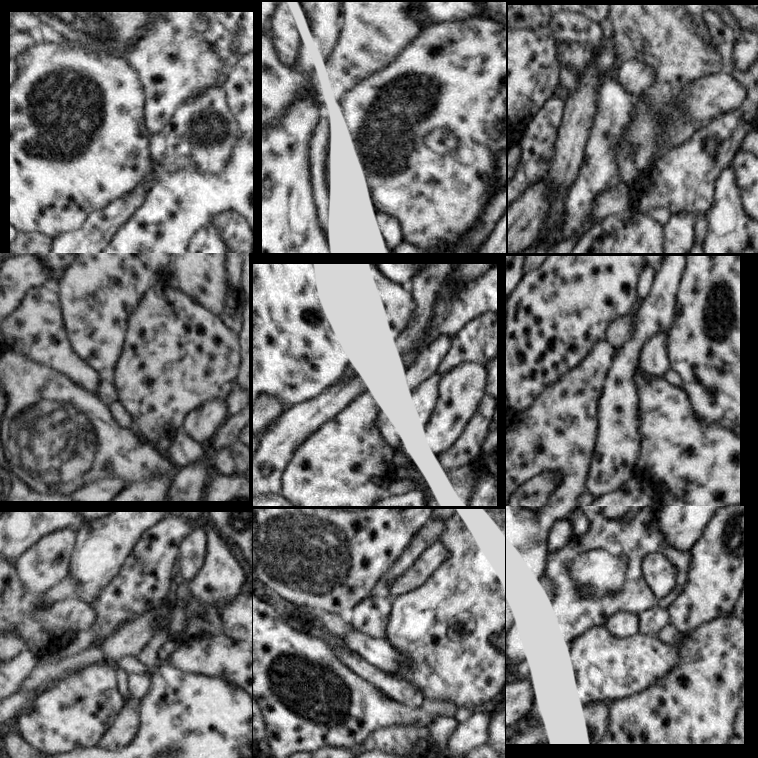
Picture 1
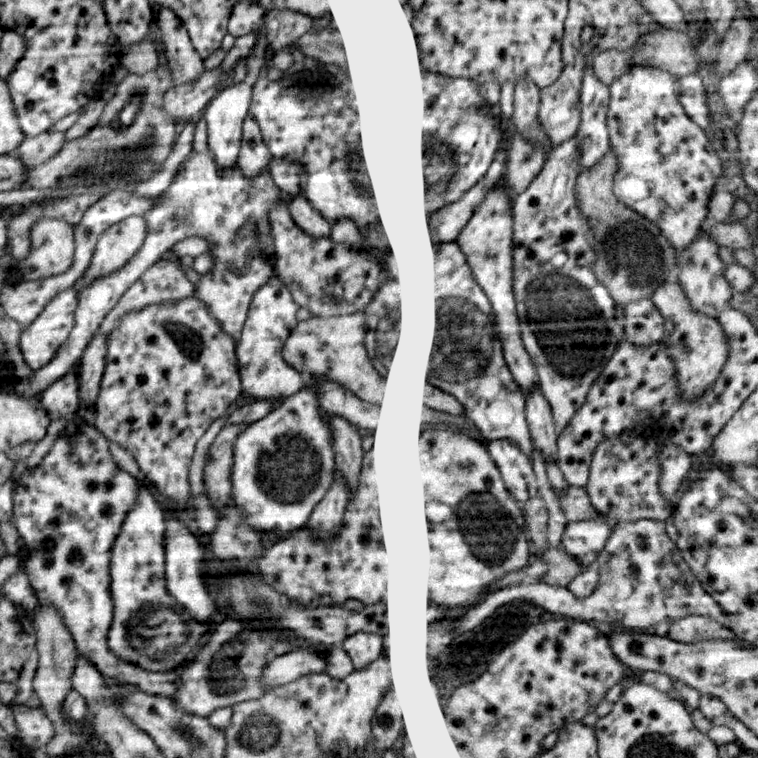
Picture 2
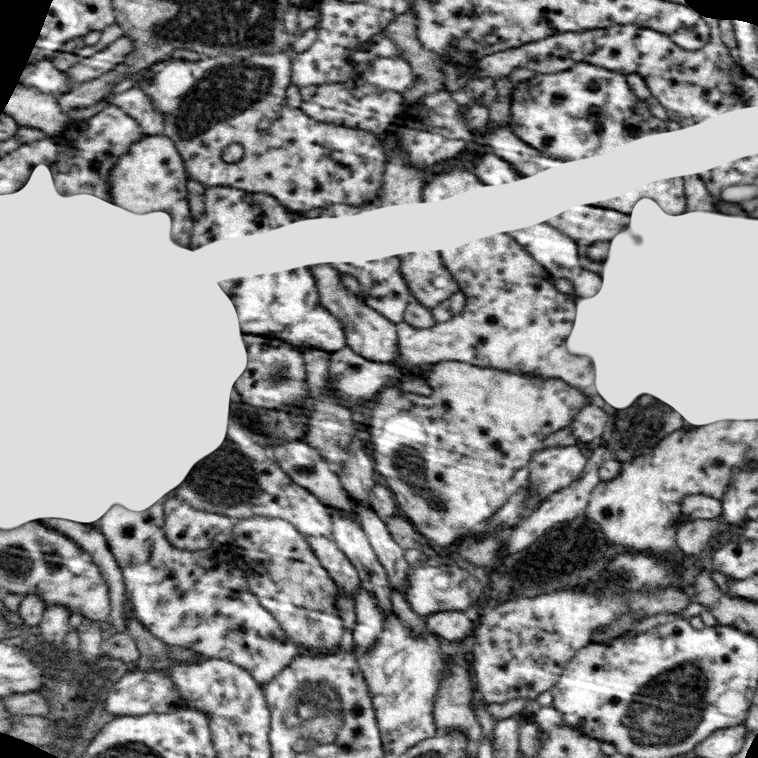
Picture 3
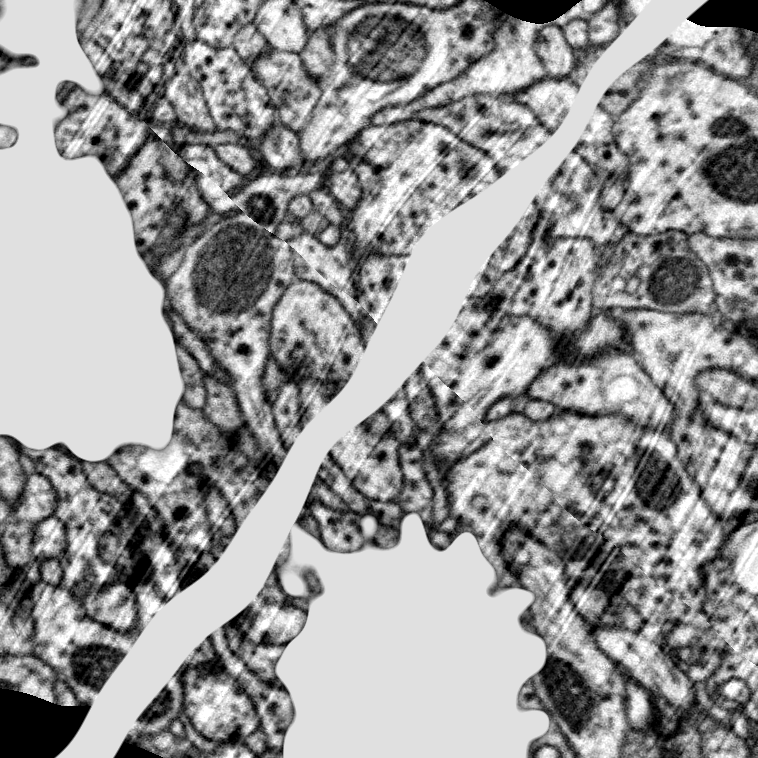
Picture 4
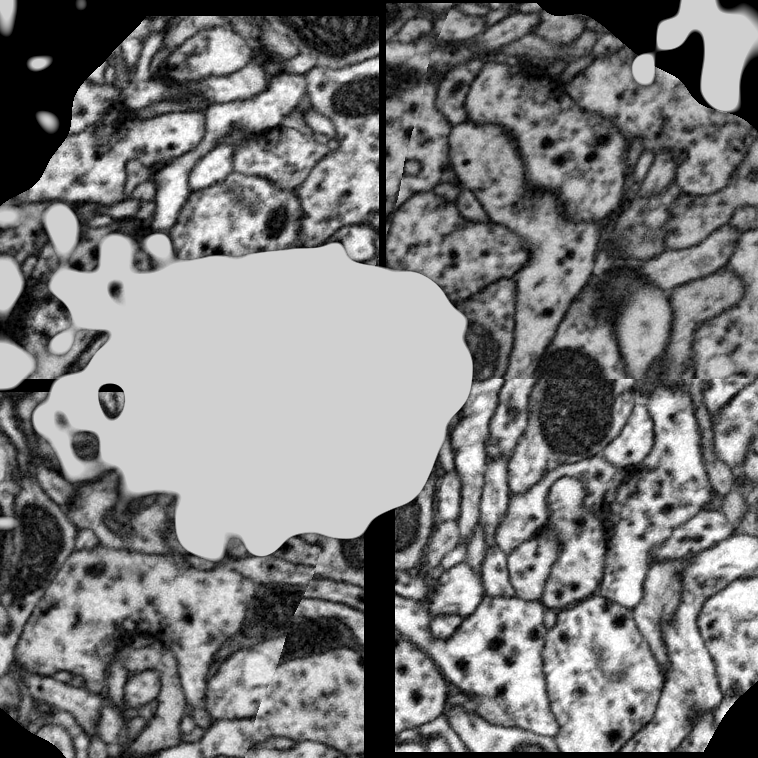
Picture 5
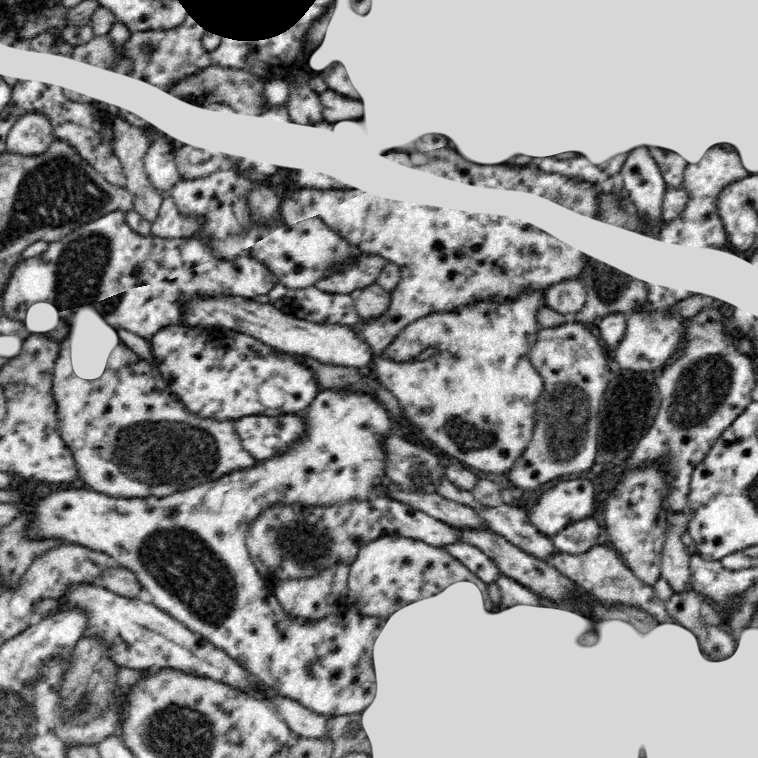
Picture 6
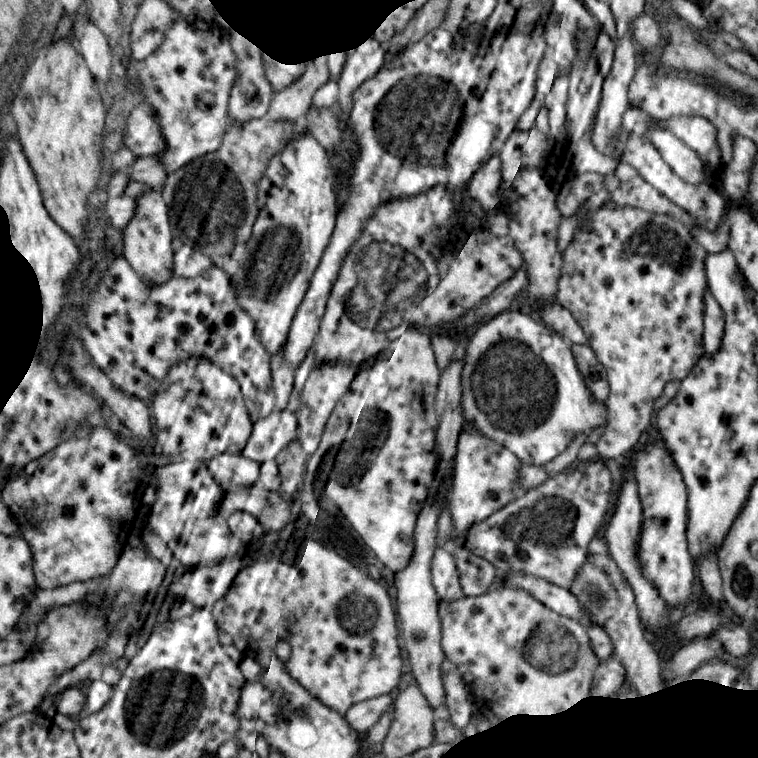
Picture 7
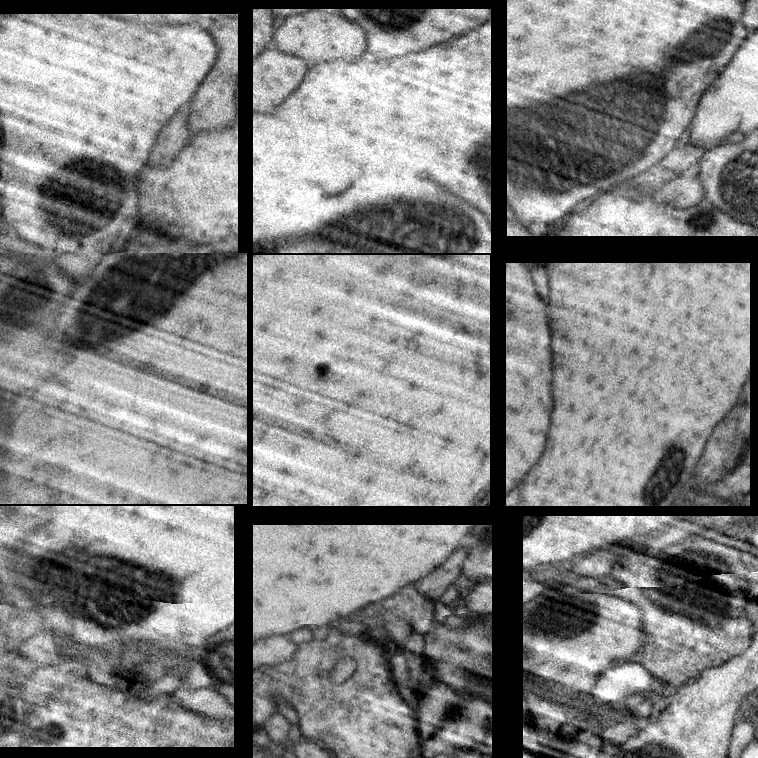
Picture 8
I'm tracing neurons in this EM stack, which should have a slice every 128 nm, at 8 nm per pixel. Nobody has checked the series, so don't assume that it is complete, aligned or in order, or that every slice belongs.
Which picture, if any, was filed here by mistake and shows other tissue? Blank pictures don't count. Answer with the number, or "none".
8

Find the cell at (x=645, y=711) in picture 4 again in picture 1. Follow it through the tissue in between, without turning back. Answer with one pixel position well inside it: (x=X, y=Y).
(x=633, y=75)

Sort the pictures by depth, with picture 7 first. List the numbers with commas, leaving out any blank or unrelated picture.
7, 2, 5, 3, 6, 1, 4

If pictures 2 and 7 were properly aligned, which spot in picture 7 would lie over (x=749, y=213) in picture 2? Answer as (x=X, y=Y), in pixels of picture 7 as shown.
(x=92, y=150)

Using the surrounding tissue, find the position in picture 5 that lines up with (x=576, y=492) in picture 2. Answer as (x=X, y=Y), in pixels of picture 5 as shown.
(x=495, y=544)

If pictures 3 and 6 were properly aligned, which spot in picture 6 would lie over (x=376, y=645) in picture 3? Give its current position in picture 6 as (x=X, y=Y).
(x=526, y=595)

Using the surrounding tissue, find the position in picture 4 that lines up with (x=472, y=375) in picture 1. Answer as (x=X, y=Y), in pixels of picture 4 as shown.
(x=384, y=481)

